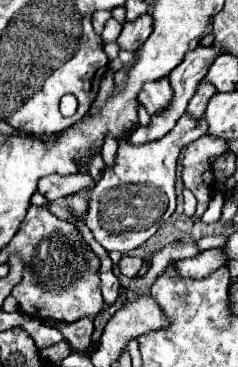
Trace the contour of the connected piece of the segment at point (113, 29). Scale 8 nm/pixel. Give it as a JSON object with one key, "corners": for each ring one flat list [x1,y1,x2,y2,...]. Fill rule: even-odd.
{"corners":[[111,17,111,19,105,23,105,29,103,29,103,35,101,35,101,39,103,39,105,43,111,43,111,41,115,41,115,39,119,37,119,33,121,33,121,27,123,27,123,25]]}

